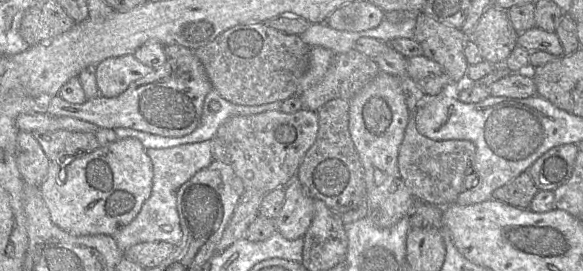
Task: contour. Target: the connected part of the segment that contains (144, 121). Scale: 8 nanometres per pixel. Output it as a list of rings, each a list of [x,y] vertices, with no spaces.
[[[192,52],[185,56],[168,59],[159,69],[131,83],[117,97],[107,98],[99,95],[96,98],[87,99],[82,104],[73,104],[62,99],[60,95],[53,96],[47,101],[46,113],[53,117],[73,117],[88,121],[98,126],[99,129],[132,128],[164,137],[183,137],[192,133],[199,126],[205,97],[212,89],[203,65]]]

